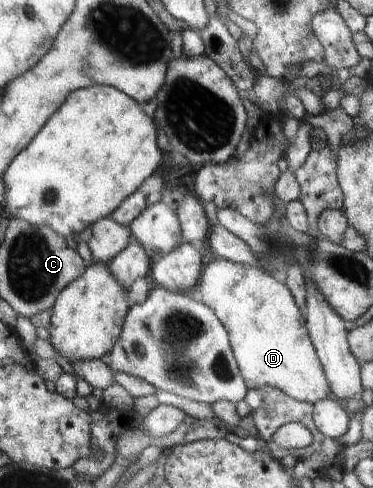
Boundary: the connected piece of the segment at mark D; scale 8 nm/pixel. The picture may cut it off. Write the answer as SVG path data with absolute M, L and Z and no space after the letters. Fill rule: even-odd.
M217 258L204 269L204 280L197 293L224 325L248 389L260 390L268 385L295 401L312 405L328 397L332 389L310 340L306 319L283 282L256 267Z

